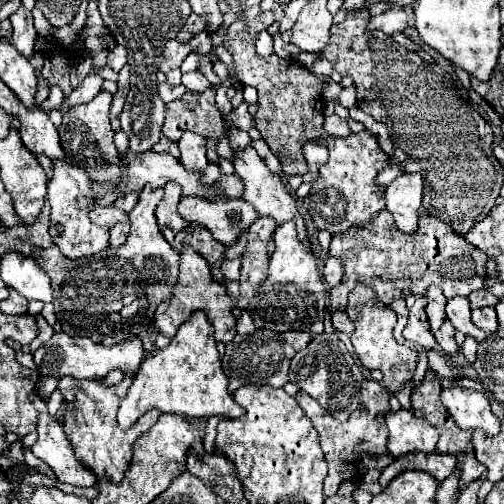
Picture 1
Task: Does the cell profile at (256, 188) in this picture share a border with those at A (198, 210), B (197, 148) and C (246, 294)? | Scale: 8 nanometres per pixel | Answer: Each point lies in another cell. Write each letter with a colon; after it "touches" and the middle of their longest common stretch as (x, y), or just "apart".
A: touches (251, 205)
B: apart
C: touches (271, 218)

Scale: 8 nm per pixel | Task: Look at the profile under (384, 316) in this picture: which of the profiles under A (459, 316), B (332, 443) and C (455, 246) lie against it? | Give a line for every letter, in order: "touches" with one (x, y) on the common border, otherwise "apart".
A: apart
B: touches (385, 387)
C: touches (371, 290)

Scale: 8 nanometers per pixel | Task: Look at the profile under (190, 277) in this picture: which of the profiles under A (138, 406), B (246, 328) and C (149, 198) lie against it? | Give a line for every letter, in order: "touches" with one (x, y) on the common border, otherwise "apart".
A: touches (207, 318)
B: touches (235, 326)
C: touches (171, 290)

